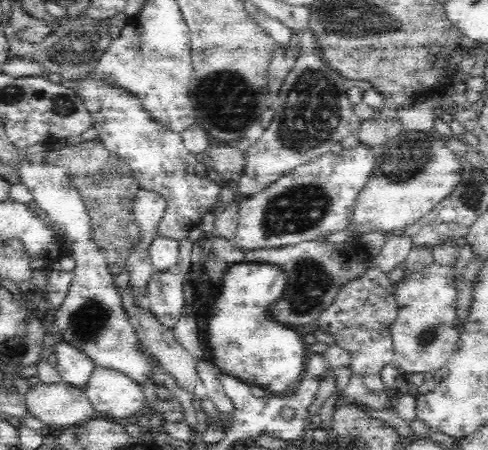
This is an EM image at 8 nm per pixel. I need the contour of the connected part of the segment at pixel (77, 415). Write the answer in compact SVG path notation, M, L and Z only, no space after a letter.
M64 381L52 385L39 383L30 388L25 403L30 416L54 427L80 425L102 417L101 413L95 415L94 405L81 388Z

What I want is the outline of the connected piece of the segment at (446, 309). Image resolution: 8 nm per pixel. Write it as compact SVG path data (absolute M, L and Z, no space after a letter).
M433 263L416 277L404 277L396 287L395 297L399 307L396 319L388 332L394 341L392 366L399 372L425 374L437 372L446 366L456 351L460 332L456 323L456 274L454 268Z

